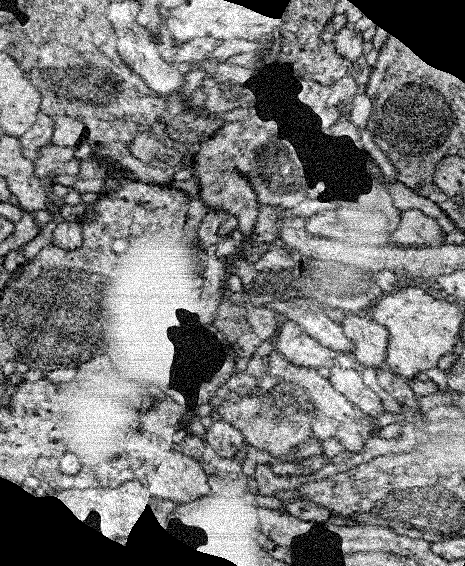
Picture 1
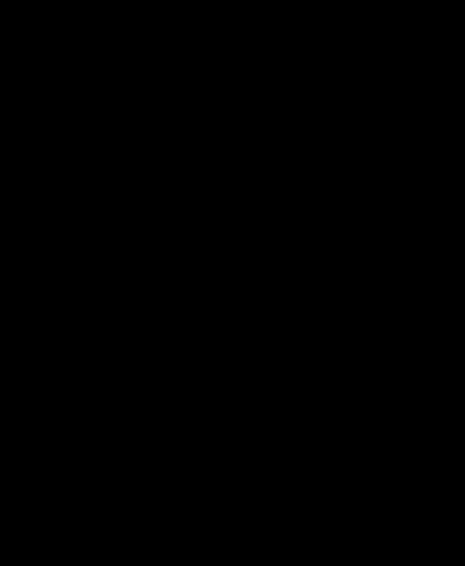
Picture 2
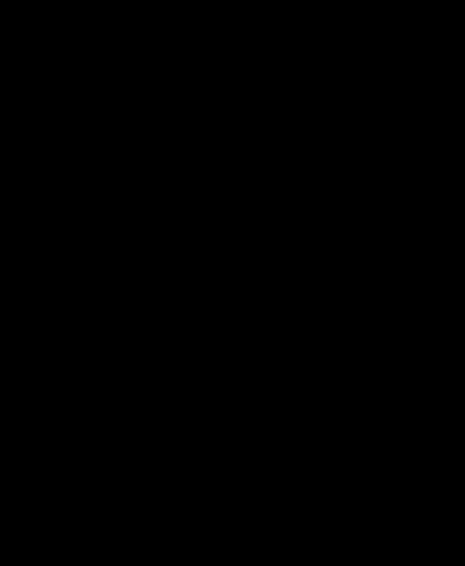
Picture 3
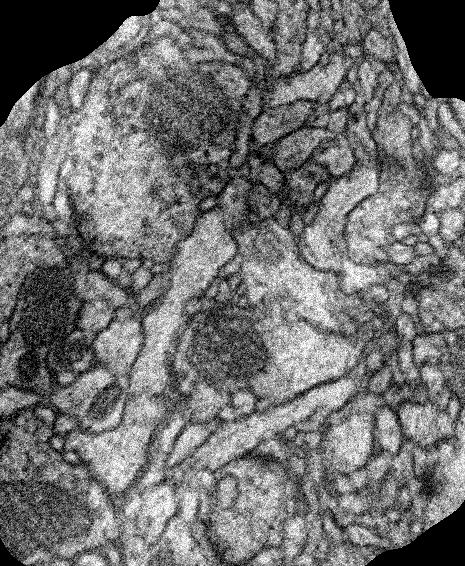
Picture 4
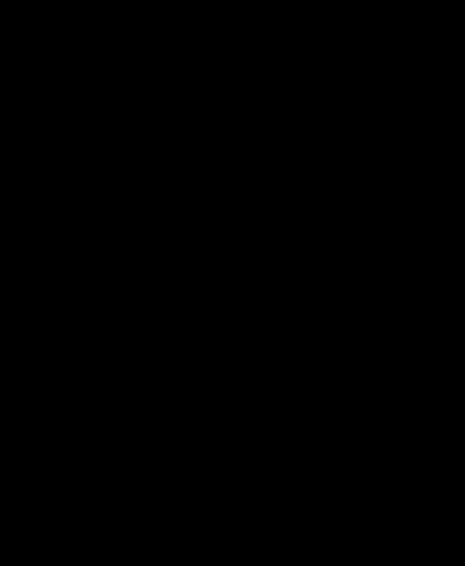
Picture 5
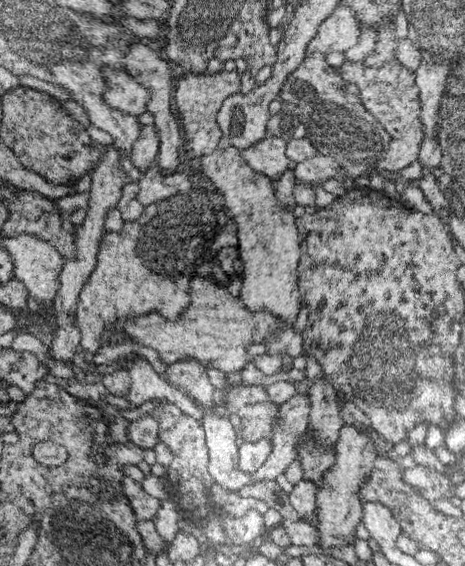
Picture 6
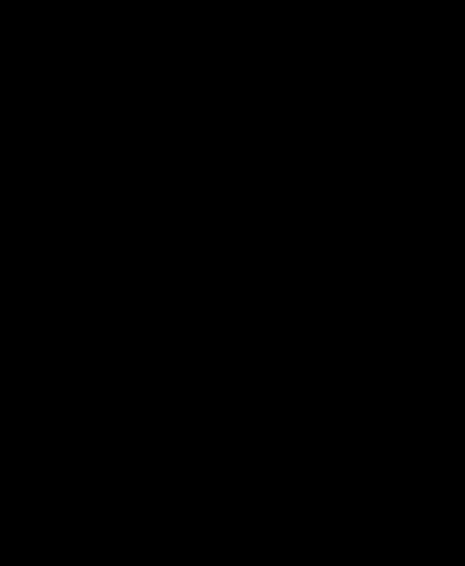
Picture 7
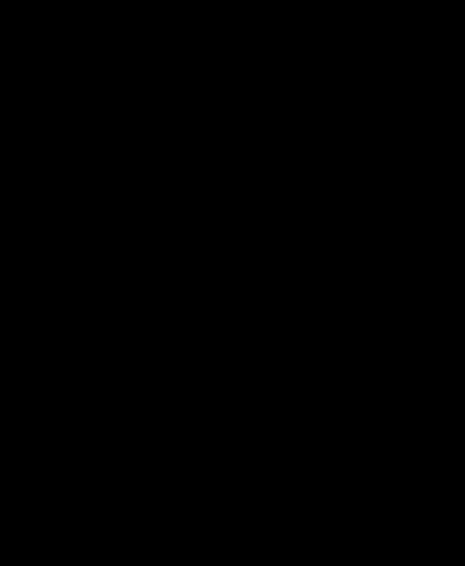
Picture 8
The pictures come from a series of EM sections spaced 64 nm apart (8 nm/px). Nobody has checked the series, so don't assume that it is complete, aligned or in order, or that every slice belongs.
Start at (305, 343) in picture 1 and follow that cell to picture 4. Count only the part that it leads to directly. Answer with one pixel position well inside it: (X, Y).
(118, 345)

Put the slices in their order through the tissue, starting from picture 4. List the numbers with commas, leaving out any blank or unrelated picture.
4, 6, 1

